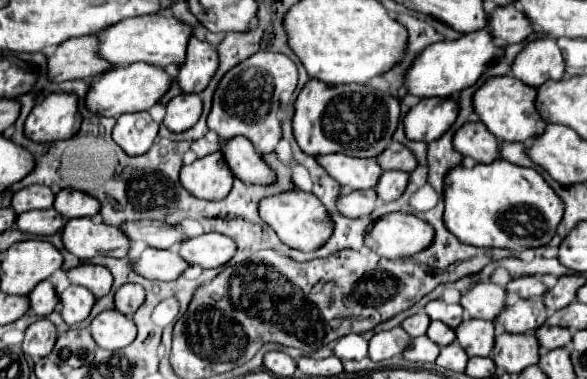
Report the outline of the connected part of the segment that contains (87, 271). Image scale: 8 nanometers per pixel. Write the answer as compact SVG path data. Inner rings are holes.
M79 265L79 269L71 269L67 275L73 285L87 287L97 299L105 297L113 285L111 271L101 265Z

